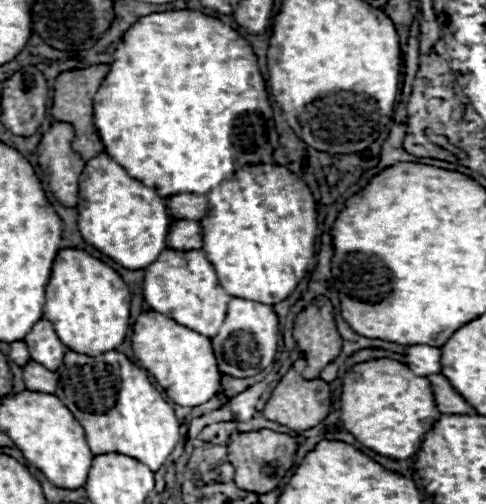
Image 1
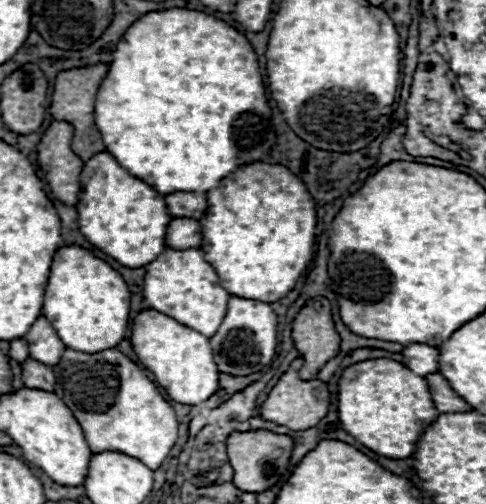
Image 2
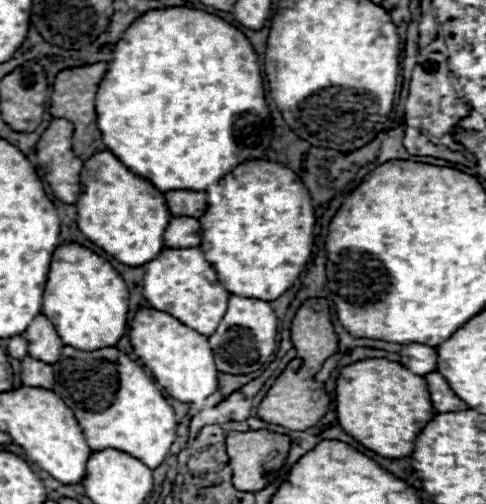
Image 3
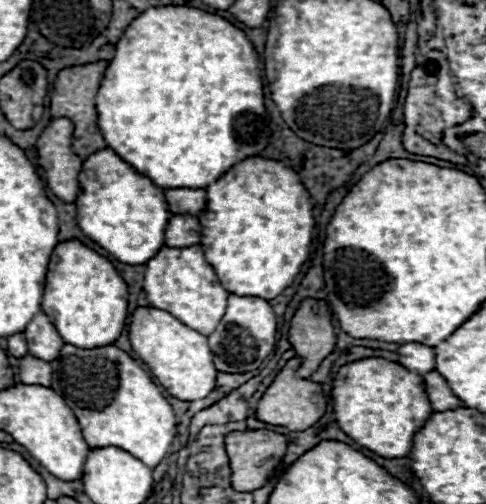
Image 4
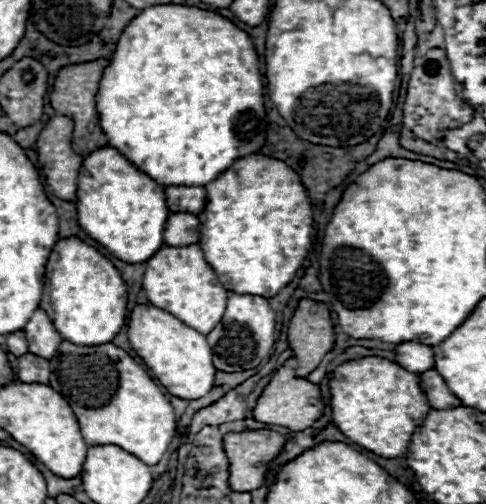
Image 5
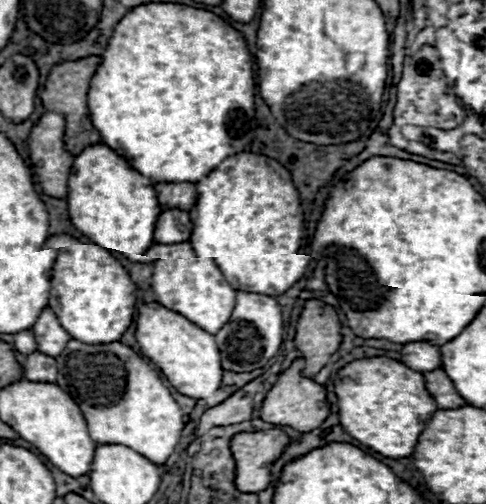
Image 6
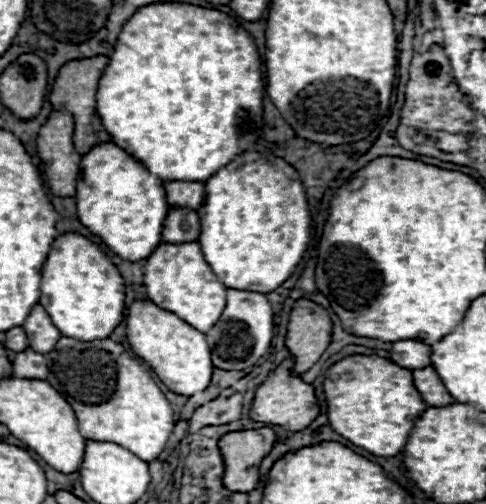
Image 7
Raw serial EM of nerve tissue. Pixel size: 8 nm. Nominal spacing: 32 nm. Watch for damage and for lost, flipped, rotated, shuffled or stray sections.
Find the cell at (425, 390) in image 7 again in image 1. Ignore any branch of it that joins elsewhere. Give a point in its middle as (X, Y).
(449, 402)

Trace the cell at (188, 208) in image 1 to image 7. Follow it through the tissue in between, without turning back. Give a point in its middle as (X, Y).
(180, 195)

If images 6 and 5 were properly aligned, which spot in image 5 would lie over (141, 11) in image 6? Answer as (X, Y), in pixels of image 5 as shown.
(150, 12)

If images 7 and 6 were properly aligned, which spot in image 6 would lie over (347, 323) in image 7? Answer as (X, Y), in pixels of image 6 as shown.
(356, 324)

